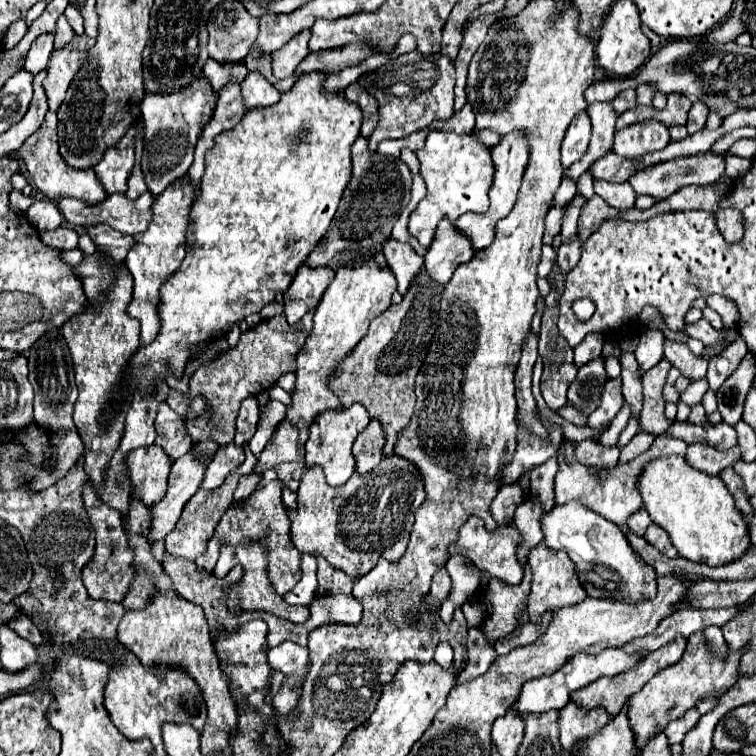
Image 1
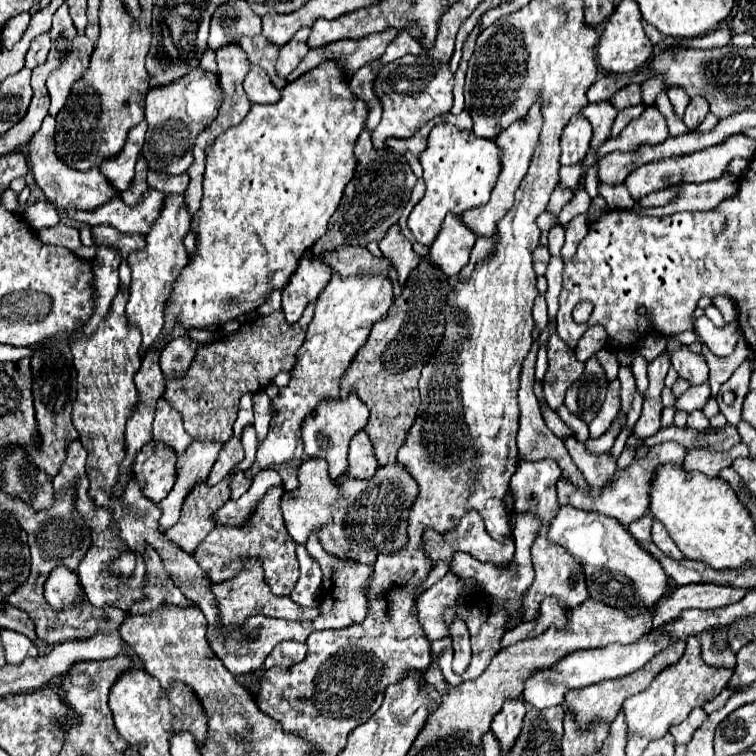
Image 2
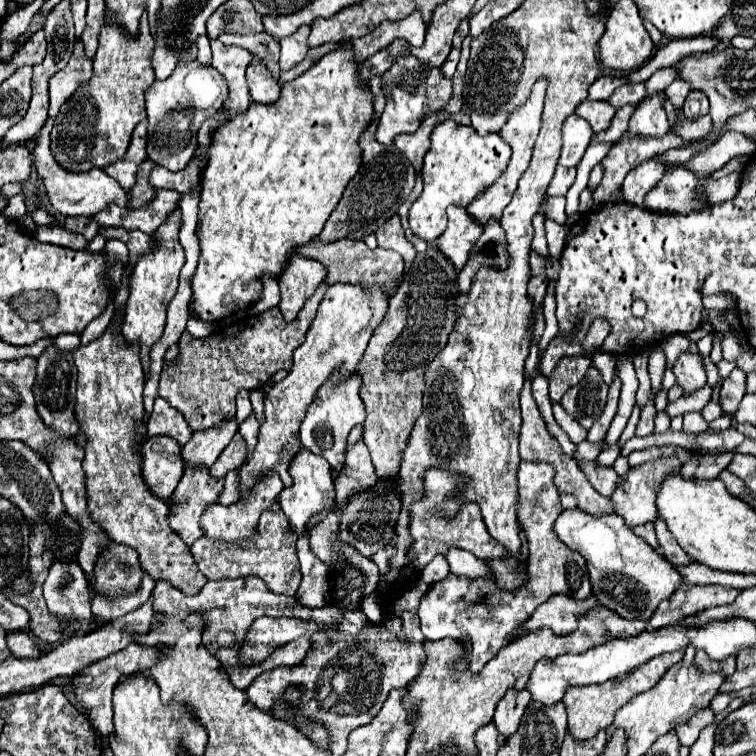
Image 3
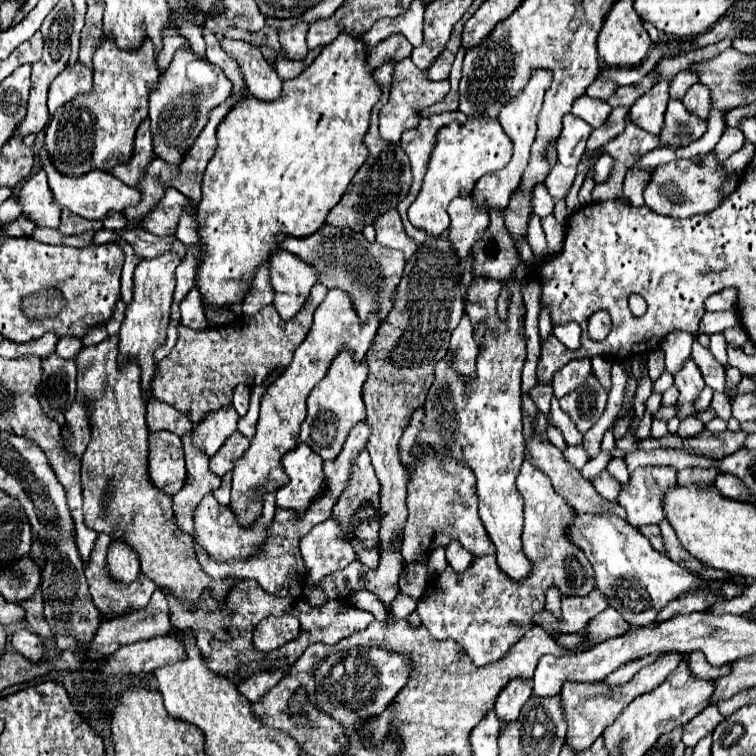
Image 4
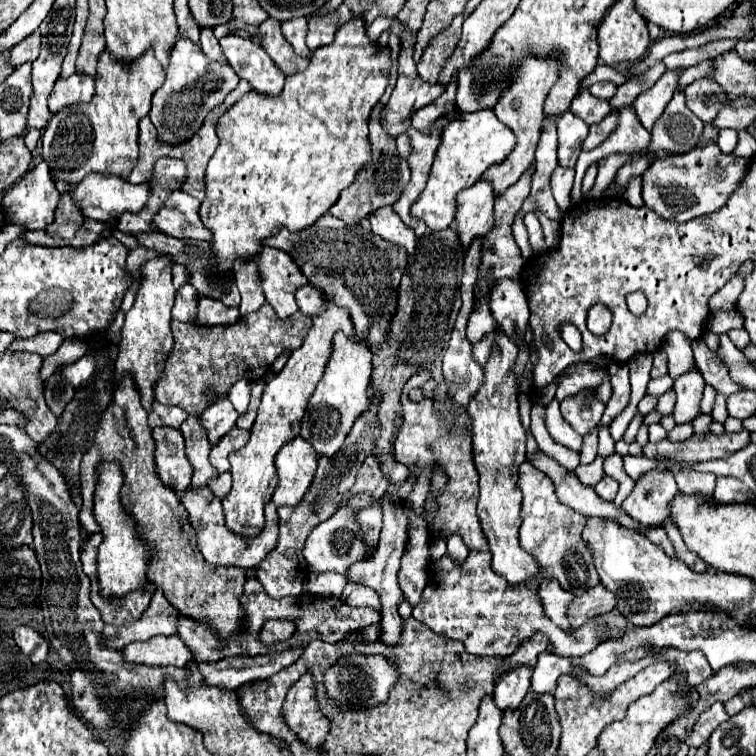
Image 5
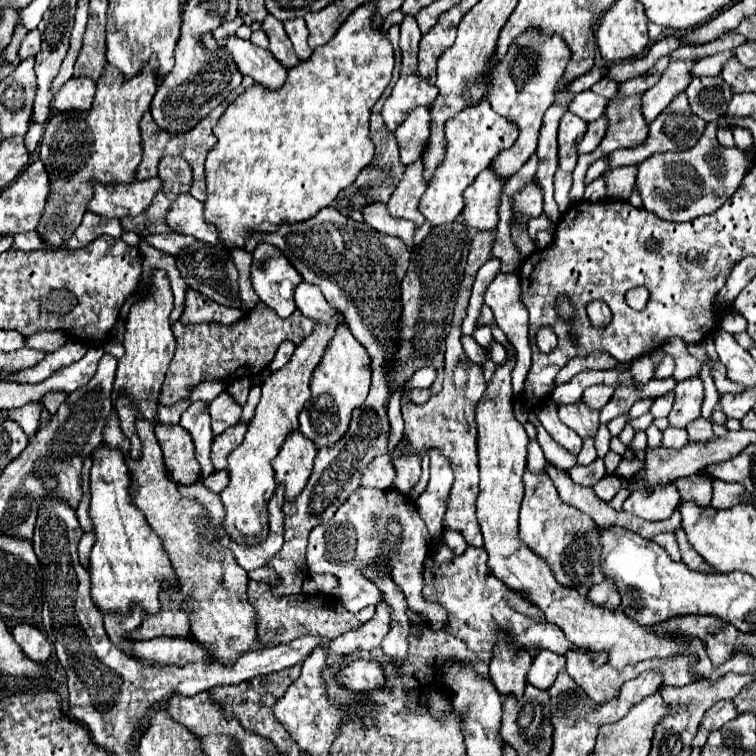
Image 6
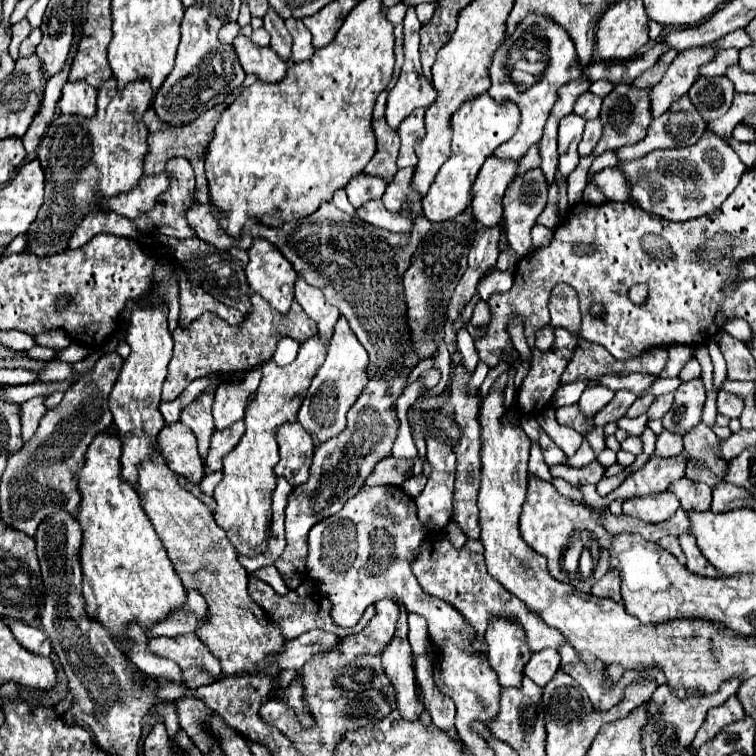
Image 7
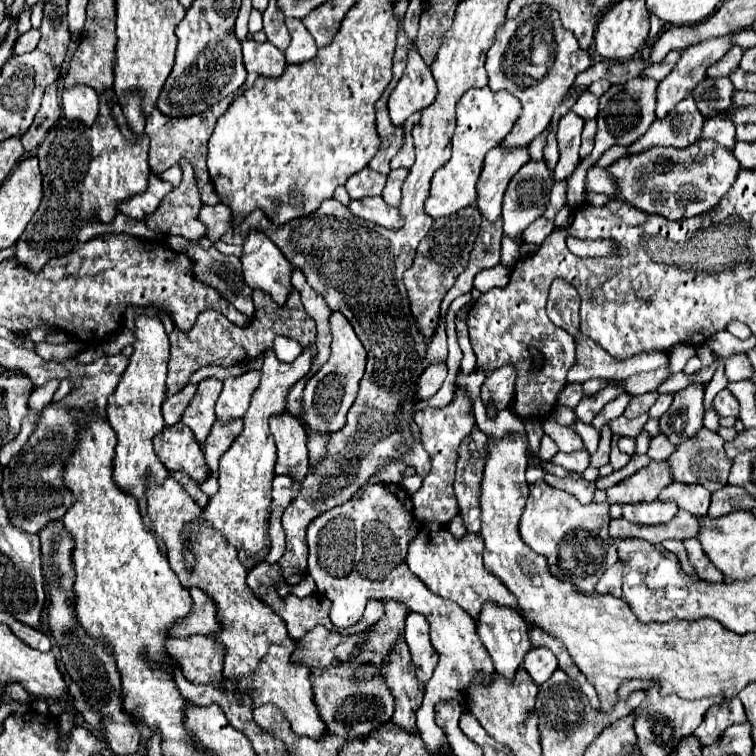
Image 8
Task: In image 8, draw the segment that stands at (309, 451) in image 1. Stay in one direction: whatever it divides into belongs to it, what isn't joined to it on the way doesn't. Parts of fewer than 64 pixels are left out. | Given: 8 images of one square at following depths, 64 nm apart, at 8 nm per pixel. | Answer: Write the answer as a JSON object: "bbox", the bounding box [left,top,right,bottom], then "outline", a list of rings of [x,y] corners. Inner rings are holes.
{"bbox":[302,312,366,434],"outline":[[[332,312],[332,352],[328,362],[306,382],[304,398],[302,398],[302,416],[304,426],[316,434],[332,434],[338,432],[346,424],[346,414],[356,400],[360,380],[364,376],[366,352],[354,334],[352,326],[344,318],[342,312]]]}

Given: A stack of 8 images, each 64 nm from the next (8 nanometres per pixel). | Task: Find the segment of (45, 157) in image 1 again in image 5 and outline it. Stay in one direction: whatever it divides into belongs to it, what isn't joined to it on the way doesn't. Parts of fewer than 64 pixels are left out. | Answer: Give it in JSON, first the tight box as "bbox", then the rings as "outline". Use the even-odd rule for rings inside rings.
{"bbox":[54,174,150,222],"outline":[[[88,174],[78,184],[68,184],[64,180],[54,180],[56,190],[60,194],[70,194],[76,208],[90,220],[108,222],[110,218],[120,218],[124,212],[140,212],[140,208],[146,204],[150,196],[148,184],[128,184],[120,176],[104,176],[104,174]]]}

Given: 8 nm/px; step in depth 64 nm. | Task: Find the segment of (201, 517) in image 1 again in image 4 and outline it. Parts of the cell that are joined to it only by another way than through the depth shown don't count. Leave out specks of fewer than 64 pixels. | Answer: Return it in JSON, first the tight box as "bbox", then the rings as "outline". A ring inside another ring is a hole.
{"bbox":[172,383,267,538],"outline":[[[263,383],[251,387],[250,405],[247,414],[241,417],[237,424],[237,430],[246,434],[248,438],[254,438],[256,434],[256,422],[258,422],[260,402],[262,395],[266,392],[267,386]],[[192,434],[184,436],[182,442],[186,452],[186,482],[180,492],[172,496],[172,510],[176,526],[194,538],[194,512],[206,494],[220,488],[220,478],[208,468],[208,458],[192,448]]]}

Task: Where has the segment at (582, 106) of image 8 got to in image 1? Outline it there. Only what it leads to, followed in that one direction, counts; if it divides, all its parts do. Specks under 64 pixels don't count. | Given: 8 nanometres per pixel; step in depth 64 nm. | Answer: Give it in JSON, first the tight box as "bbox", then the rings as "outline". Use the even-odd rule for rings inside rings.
{"bbox":[566,104,616,180],"outline":[[[592,104],[586,110],[590,114],[592,120],[592,140],[590,146],[586,150],[586,154],[574,162],[570,168],[566,168],[566,176],[570,176],[572,180],[578,180],[578,176],[582,176],[592,162],[596,162],[598,158],[602,158],[604,154],[608,154],[612,150],[614,144],[614,126],[616,126],[616,112],[612,112],[610,104]]]}

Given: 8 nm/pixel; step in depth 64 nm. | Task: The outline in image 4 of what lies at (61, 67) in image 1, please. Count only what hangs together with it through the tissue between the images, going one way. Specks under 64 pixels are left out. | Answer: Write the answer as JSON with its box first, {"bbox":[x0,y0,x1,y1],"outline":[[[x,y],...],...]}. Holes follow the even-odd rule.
{"bbox":[48,62,92,114],"outline":[[[82,62],[64,68],[50,84],[48,94],[48,108],[54,114],[60,106],[72,100],[76,94],[88,94],[92,88],[92,70]]]}

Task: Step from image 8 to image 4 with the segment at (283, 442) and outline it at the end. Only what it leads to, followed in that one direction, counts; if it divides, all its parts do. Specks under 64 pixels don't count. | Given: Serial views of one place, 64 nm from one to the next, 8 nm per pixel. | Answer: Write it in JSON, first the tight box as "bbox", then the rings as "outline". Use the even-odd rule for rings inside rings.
{"bbox":[276,444,326,514],"outline":[[[298,444],[296,450],[288,452],[288,456],[282,460],[282,466],[290,476],[290,482],[278,490],[276,506],[304,514],[312,500],[324,492],[326,480],[322,464],[324,460],[316,456],[316,452],[312,452],[306,444]]]}

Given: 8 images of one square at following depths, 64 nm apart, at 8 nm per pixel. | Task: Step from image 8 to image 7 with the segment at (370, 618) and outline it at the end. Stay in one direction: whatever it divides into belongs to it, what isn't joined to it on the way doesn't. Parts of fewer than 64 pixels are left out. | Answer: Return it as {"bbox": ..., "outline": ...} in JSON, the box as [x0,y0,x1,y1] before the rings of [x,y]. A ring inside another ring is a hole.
{"bbox":[248,578,376,640],"outline":[[[250,578],[248,594],[250,594],[250,598],[266,612],[266,616],[268,616],[274,624],[280,626],[284,640],[294,640],[296,636],[300,636],[300,634],[304,634],[304,632],[308,632],[308,630],[314,630],[314,628],[324,630],[324,632],[332,632],[332,634],[336,634],[336,636],[346,636],[346,634],[352,634],[352,632],[360,632],[360,630],[370,622],[370,618],[376,614],[376,612],[374,612],[376,608],[374,608],[374,606],[368,606],[368,608],[366,608],[366,618],[362,618],[362,620],[356,624],[356,628],[342,628],[342,626],[334,624],[332,618],[330,618],[332,602],[330,602],[328,598],[320,598],[320,606],[318,606],[314,600],[302,600],[300,596],[280,596],[280,594],[276,594],[266,582],[256,580],[256,578]]]}

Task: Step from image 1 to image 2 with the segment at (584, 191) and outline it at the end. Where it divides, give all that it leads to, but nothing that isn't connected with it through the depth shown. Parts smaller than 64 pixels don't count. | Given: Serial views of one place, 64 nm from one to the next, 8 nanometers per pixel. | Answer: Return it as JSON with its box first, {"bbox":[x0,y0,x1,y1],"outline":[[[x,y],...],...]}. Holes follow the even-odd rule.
{"bbox":[584,166,598,196],"outline":[[[590,166],[586,170],[584,176],[584,190],[588,192],[588,196],[596,196],[598,194],[598,176],[596,176],[596,166]]]}

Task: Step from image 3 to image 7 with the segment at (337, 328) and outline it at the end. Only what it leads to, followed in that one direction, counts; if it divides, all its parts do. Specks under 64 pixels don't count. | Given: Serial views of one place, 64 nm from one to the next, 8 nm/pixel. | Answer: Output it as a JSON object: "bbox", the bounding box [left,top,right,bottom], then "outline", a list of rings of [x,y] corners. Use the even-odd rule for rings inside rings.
{"bbox":[214,336,326,556],"outline":[[[312,336],[300,344],[298,356],[292,364],[278,368],[272,360],[262,366],[262,382],[256,392],[256,400],[246,410],[246,432],[240,444],[224,456],[224,480],[214,492],[218,502],[214,516],[218,526],[228,534],[228,540],[244,556],[254,556],[266,550],[266,538],[270,530],[270,496],[276,488],[274,466],[278,462],[276,428],[286,422],[296,422],[296,414],[308,392],[310,380],[324,362],[326,346],[320,336]]]}

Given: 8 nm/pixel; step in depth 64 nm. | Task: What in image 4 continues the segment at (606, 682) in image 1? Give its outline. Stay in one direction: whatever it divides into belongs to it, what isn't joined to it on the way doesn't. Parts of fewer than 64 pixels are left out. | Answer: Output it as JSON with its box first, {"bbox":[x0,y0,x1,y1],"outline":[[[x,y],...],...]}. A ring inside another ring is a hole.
{"bbox":[562,654,682,750],"outline":[[[662,654],[656,662],[644,666],[630,682],[622,684],[622,686],[606,686],[606,684],[564,684],[562,688],[562,704],[564,704],[564,716],[568,722],[568,734],[566,734],[566,742],[570,746],[574,746],[576,750],[588,748],[602,732],[606,726],[610,726],[616,716],[640,694],[654,690],[658,684],[662,684],[666,680],[666,676],[680,664],[682,654]]]}

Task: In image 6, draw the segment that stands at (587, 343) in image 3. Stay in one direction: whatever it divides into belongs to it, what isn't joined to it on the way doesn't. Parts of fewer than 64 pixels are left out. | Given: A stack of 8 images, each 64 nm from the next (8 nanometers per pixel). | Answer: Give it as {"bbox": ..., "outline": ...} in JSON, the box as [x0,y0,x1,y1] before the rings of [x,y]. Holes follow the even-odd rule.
{"bbox":[588,302,612,328],"outline":[[[592,302],[588,304],[588,320],[594,328],[604,328],[612,320],[612,312],[604,302]]]}

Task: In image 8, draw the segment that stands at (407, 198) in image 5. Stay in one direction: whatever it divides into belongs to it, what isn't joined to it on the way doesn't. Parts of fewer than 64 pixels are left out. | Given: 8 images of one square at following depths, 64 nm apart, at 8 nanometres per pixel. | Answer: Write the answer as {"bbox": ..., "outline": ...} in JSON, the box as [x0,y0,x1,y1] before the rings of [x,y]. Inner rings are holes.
{"bbox":[382,170,408,208],"outline":[[[408,170],[390,172],[388,182],[386,182],[386,188],[384,188],[384,192],[382,192],[382,198],[384,198],[384,202],[386,202],[388,206],[394,206],[394,208],[400,206],[400,198],[402,198],[400,190],[402,190],[402,184],[404,184],[406,176],[408,176]]]}

